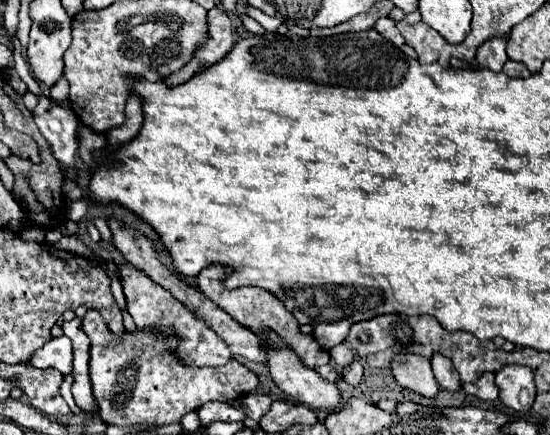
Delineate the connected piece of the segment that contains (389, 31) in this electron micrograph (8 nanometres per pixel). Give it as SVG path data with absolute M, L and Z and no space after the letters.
M389 17L377 19L375 29L377 29L387 41L391 41L393 45L397 45L397 47L403 47L403 45L405 45L405 39L403 39L403 35L399 33L399 29L397 29L397 25L395 25L393 19L389 19Z

